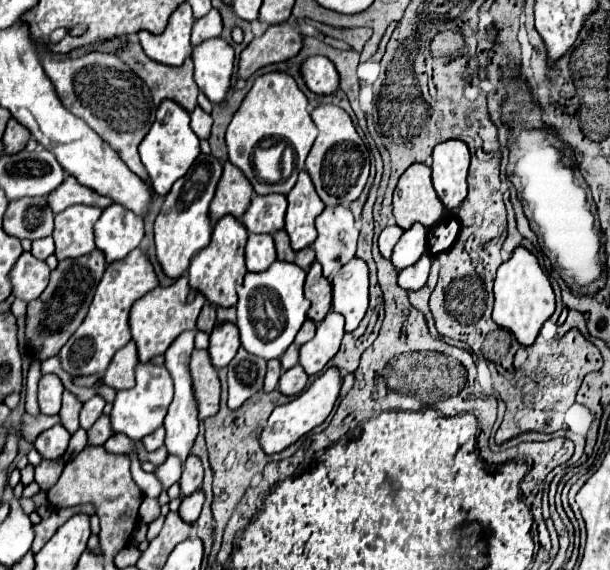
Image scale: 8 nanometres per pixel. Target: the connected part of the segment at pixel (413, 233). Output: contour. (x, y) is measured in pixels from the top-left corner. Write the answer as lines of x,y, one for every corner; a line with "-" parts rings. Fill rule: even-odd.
413,224
407,232
403,232
401,240
397,242
391,262
395,264
397,270
403,270
415,264
425,250
427,250
427,228
423,228
423,224

